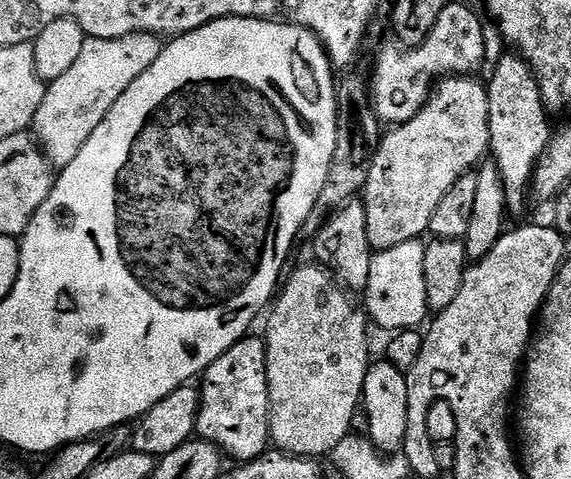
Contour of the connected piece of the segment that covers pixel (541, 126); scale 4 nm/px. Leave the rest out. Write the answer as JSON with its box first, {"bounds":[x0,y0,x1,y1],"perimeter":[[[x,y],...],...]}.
{"bounds":[485,54,553,216],"perimeter":[[[510,54],[500,57],[491,80],[486,80],[485,86],[489,97],[489,151],[498,165],[501,181],[505,181],[508,212],[515,216],[527,207],[527,195],[529,199],[535,167],[547,152],[547,146],[551,144],[553,126],[547,120],[549,112],[543,103],[533,69],[524,61],[522,55]]]}

